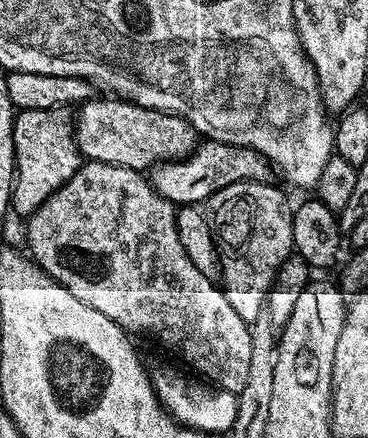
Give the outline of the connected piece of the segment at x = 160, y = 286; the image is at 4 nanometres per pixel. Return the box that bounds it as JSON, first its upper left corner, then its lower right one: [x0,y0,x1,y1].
[27,160,252,395]

